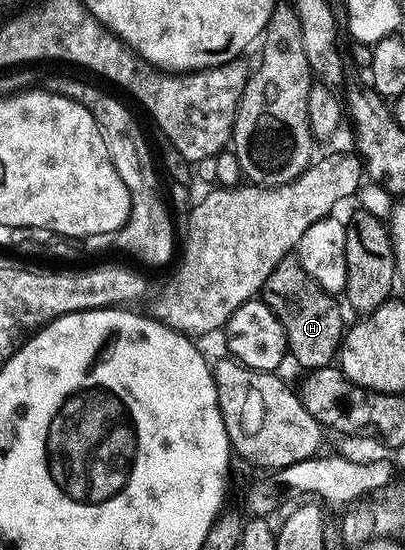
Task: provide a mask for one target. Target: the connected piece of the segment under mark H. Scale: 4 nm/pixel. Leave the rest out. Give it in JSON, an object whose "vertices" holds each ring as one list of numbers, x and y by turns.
{"vertices":[[290,253,286,259,279,261,271,277,267,277,261,286,259,298,271,308,275,317,279,317,289,342,288,354,299,366,304,369,327,367,338,358,347,330,347,322,341,316,342,304,334,296,328,295,311,277,307,277,296,254]]}

